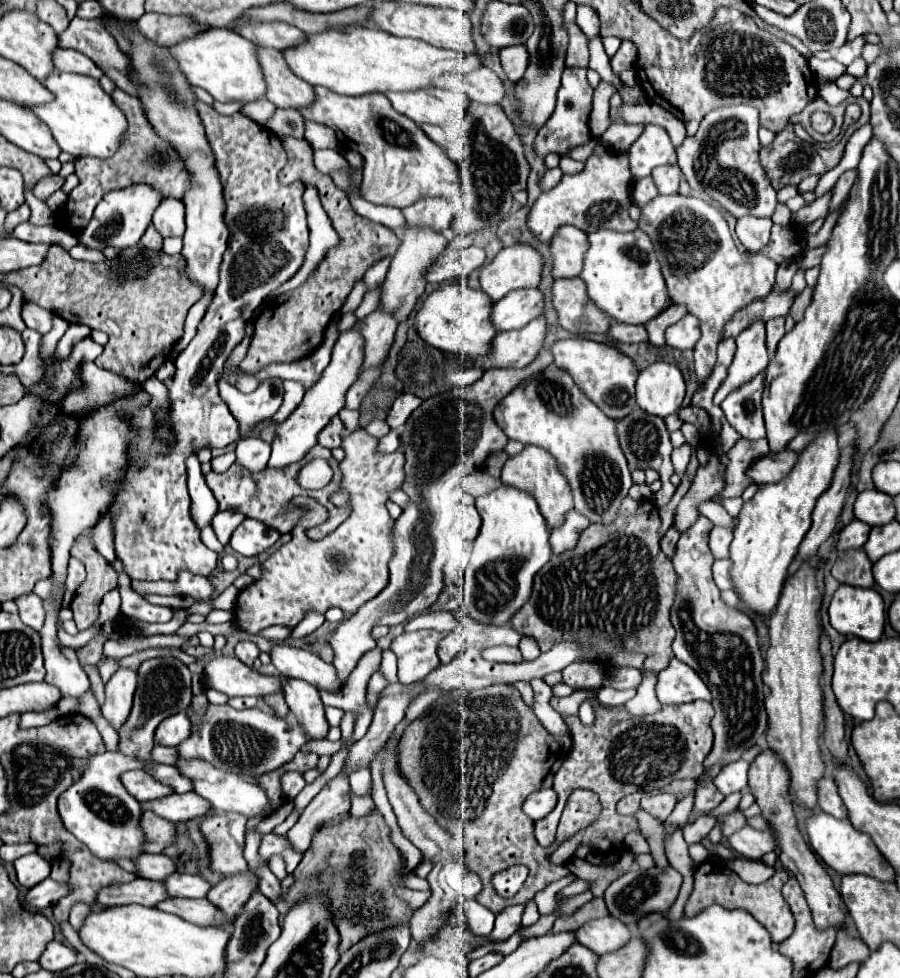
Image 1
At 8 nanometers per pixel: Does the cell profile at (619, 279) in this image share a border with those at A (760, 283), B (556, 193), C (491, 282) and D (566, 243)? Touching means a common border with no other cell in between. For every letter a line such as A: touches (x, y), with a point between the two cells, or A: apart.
A: touches (658, 262)
B: touches (613, 230)
C: apart
D: touches (584, 255)

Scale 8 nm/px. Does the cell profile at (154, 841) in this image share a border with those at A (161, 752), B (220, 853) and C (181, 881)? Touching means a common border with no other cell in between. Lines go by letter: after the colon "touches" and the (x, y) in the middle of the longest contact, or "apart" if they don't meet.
A: apart
B: apart
C: apart

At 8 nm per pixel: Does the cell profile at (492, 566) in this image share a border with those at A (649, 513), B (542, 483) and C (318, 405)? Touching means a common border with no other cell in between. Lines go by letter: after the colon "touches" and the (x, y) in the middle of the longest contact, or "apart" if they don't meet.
A: touches (531, 589)
B: touches (534, 501)
C: apart

